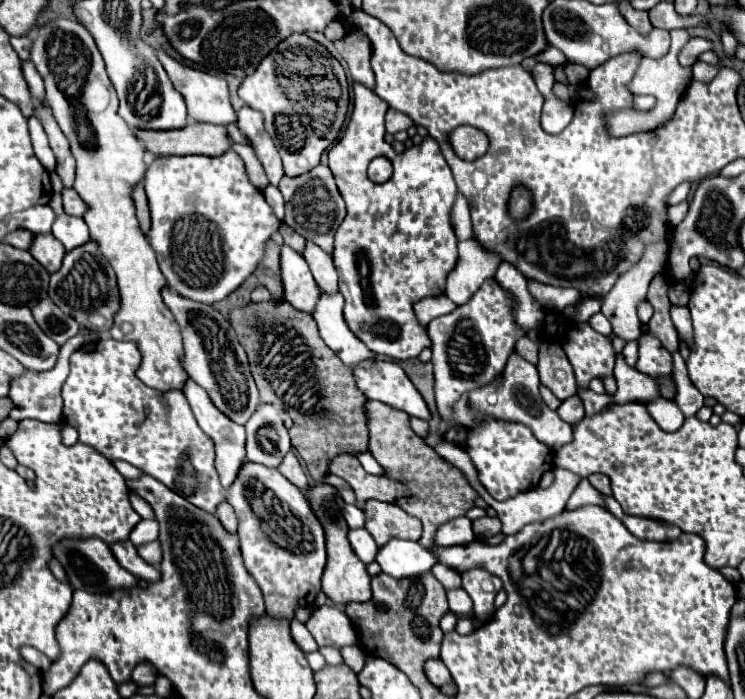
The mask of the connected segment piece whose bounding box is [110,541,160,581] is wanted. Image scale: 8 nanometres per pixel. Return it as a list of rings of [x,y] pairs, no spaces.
[[[130,541],[112,543],[112,545],[110,545],[110,551],[114,551],[116,561],[118,561],[126,571],[130,571],[134,577],[140,577],[140,579],[146,579],[146,581],[158,581],[160,571],[154,569],[152,565],[146,565],[146,563],[138,557],[136,547],[134,547]]]

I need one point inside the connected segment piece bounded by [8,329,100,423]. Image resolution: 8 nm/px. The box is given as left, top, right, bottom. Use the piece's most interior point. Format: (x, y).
(34, 395)

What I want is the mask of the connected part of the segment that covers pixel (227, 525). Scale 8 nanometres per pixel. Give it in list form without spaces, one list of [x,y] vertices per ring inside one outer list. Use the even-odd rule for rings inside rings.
[[[228,503],[218,505],[216,517],[220,519],[222,527],[224,527],[228,533],[236,533],[236,525],[238,525],[238,521],[236,521],[236,513],[234,513],[234,509],[230,509]]]

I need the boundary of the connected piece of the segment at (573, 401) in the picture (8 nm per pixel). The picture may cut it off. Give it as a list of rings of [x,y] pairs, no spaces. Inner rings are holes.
[[[574,395],[574,397],[570,397],[568,401],[564,401],[564,403],[560,405],[560,409],[558,409],[558,415],[560,415],[566,423],[570,423],[570,425],[576,425],[578,421],[582,421],[582,419],[584,419],[584,405],[582,405],[580,397]]]

